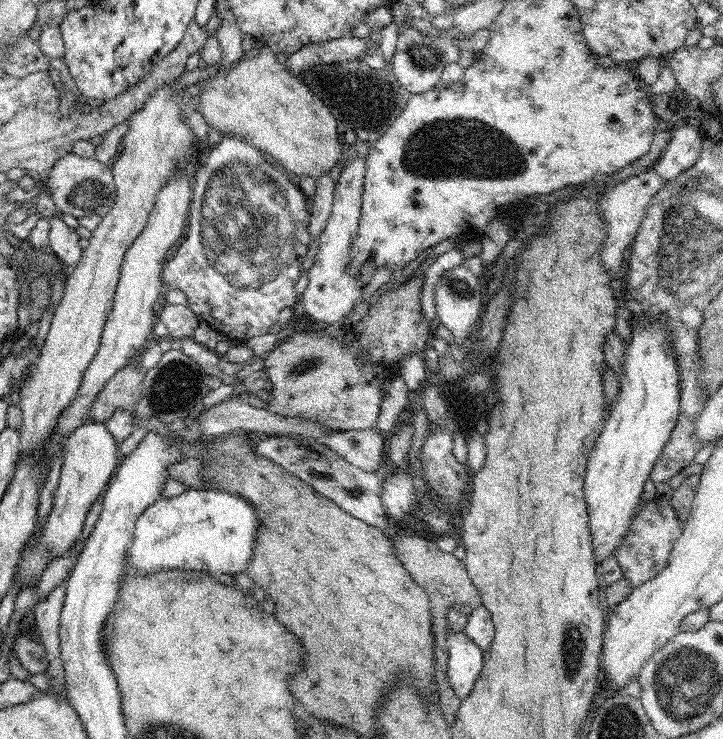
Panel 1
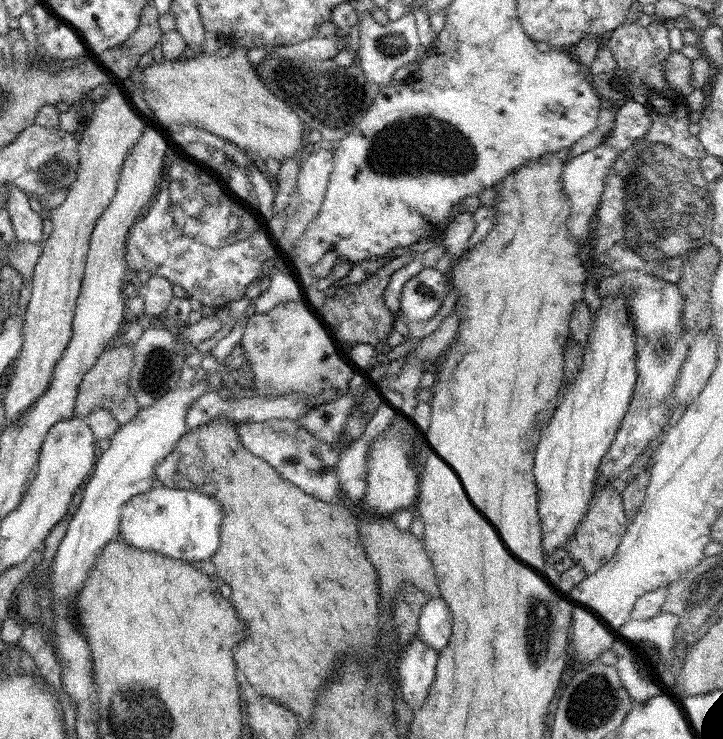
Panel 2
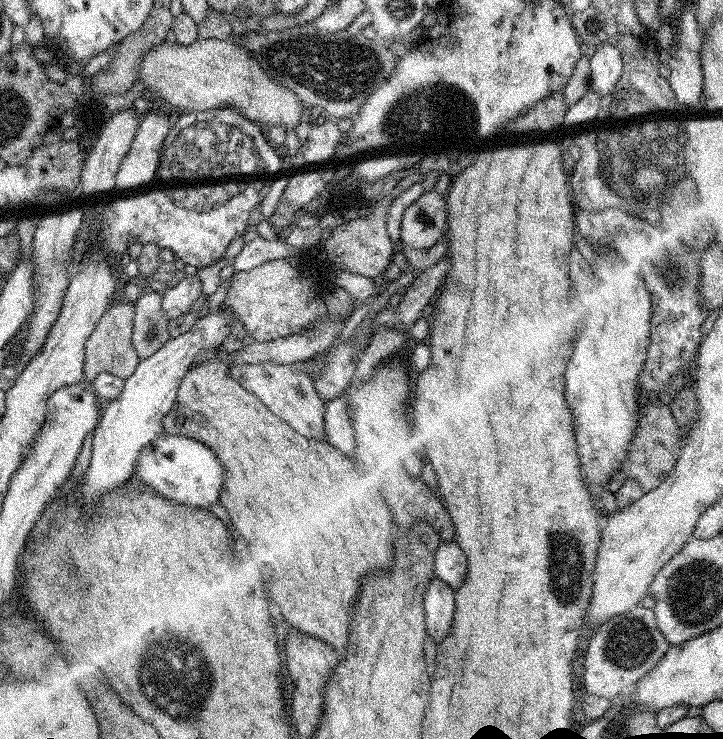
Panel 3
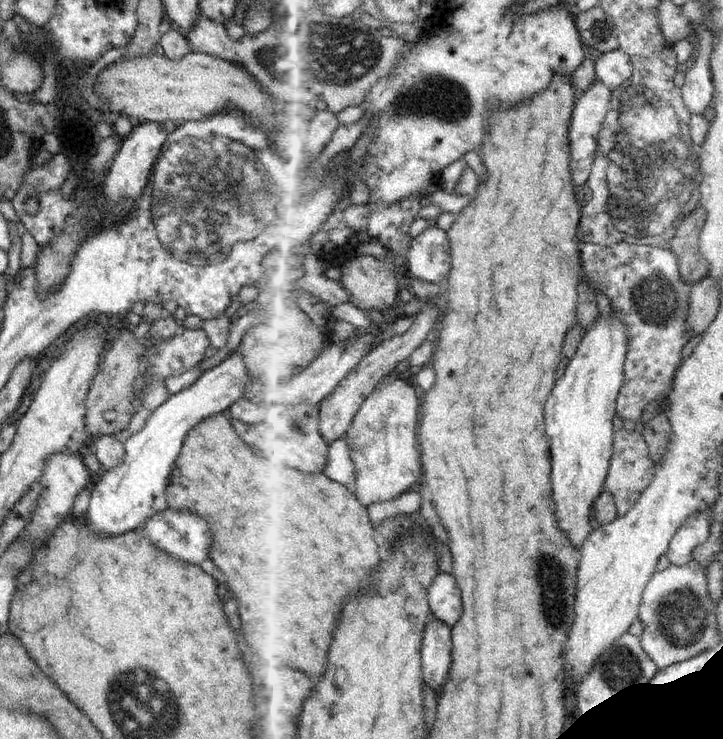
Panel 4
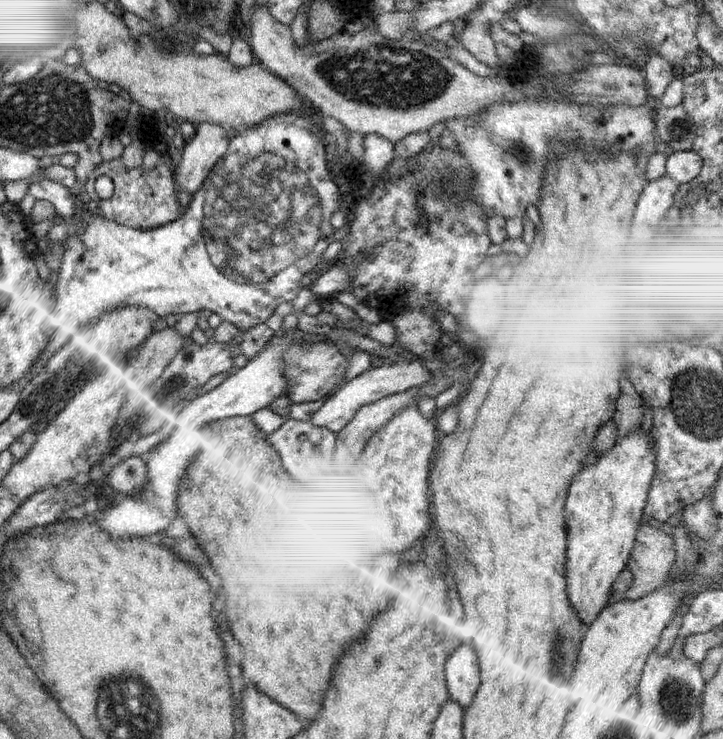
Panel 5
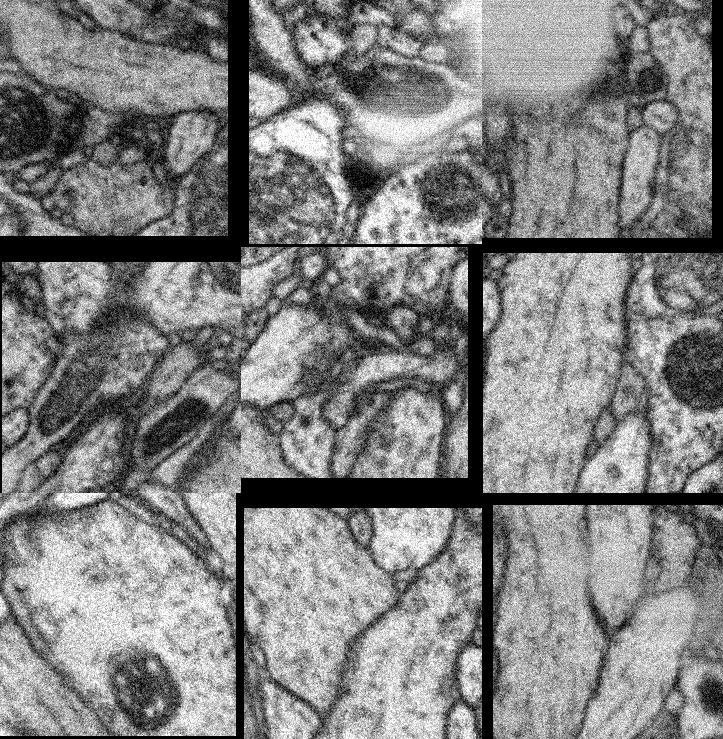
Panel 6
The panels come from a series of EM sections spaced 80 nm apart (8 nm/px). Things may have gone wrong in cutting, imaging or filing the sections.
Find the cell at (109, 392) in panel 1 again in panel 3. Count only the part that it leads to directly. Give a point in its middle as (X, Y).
(109, 351)

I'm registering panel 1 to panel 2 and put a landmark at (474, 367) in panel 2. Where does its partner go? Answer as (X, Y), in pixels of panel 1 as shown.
(518, 391)

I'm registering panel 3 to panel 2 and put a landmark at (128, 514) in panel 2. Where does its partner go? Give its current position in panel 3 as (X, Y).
(135, 462)

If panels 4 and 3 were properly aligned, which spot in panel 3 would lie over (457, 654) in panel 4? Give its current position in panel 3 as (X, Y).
(463, 624)

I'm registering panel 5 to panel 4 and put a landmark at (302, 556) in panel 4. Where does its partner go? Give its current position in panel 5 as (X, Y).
(313, 599)

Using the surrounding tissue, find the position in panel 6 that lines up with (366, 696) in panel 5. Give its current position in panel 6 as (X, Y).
(381, 693)

